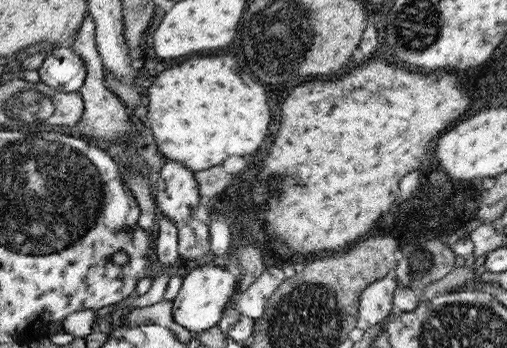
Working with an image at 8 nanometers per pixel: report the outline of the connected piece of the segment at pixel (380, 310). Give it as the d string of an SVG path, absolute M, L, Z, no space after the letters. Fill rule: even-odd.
M394 275L383 277L368 285L362 293L361 313L357 327L366 331L396 311L394 292L398 286L399 283Z

